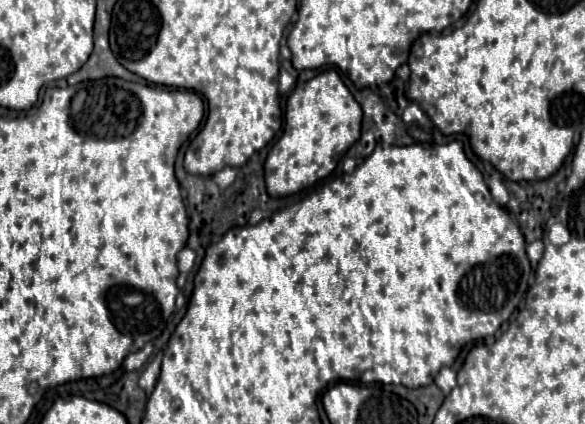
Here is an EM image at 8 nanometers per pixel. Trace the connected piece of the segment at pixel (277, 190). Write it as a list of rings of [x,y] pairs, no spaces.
[[[334,69],[322,71],[314,79],[306,81],[300,89],[292,91],[288,105],[286,105],[286,125],[282,137],[272,145],[264,173],[266,173],[266,189],[270,197],[288,197],[300,191],[310,189],[320,179],[326,179],[338,165],[338,159],[344,155],[346,147],[352,147],[360,139],[360,125],[362,125],[362,109],[354,101],[348,87],[342,83],[340,75]]]

